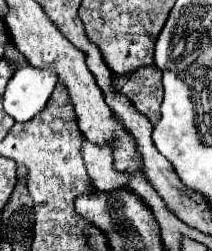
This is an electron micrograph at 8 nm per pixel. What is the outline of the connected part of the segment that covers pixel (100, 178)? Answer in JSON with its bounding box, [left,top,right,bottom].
[82,139,124,191]

